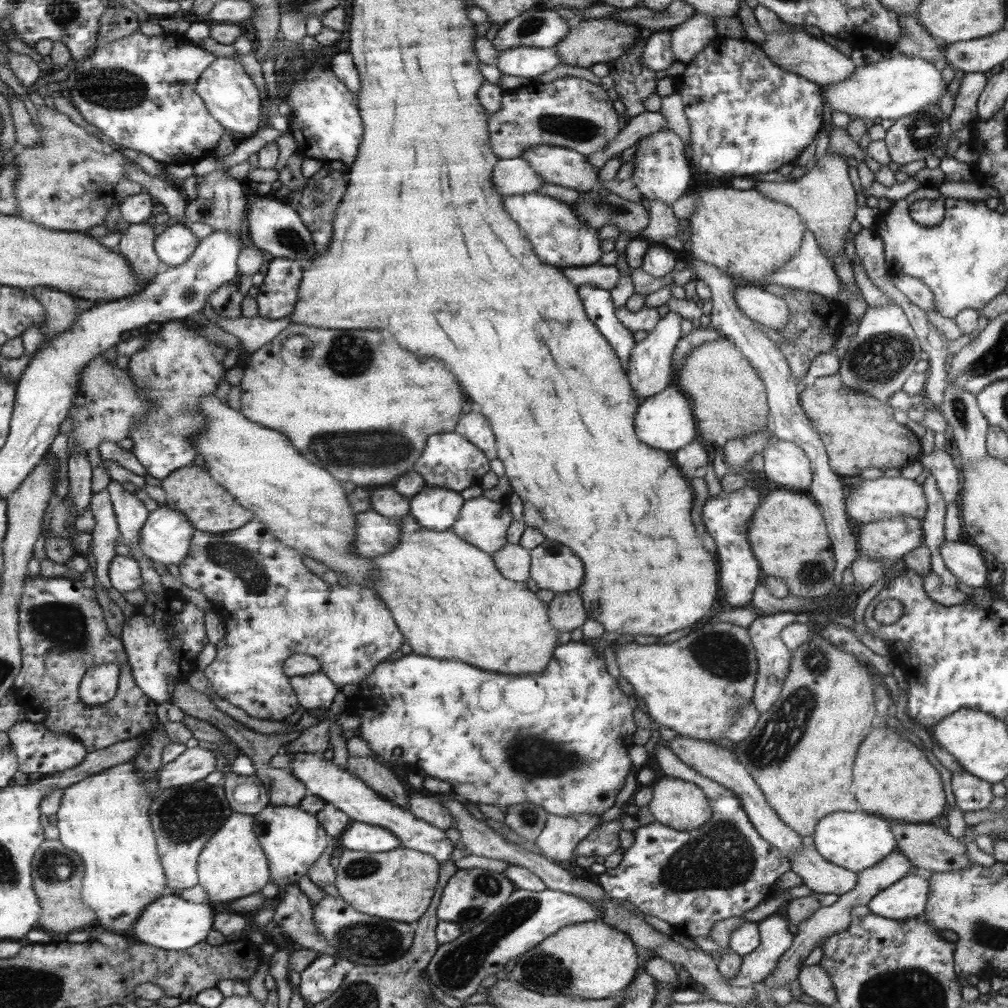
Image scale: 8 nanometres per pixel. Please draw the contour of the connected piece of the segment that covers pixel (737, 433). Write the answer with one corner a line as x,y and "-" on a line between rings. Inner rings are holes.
725,337
705,342
685,356
684,364
676,377
676,386
691,399
702,438
714,444
756,434
772,427
766,385
742,352

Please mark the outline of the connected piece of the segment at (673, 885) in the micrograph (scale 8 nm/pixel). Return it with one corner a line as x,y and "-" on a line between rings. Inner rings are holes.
657,744
654,752
658,756
660,770
665,776
697,784
703,789
713,808
713,818
703,826
688,832
670,828
656,820
652,824
639,826
634,831
634,843
624,851
620,865
616,869
607,869
604,874
598,875
597,883
608,896
617,901
626,900
634,904
640,912
665,920
676,931
688,937
710,937
708,932
716,921
741,916
746,910
758,906
762,900
770,898
770,894
764,892
773,890
776,880
784,875
784,872
792,871
792,864
788,856
755,828
735,792
684,764
684,761
666,745

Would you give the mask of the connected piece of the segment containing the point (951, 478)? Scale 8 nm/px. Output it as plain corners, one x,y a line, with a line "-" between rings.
934,449
929,454
924,453
920,460
923,466
931,470
931,475
936,479
937,487
943,494
945,503
959,500
959,493
963,487
960,469
952,461
952,457
943,450

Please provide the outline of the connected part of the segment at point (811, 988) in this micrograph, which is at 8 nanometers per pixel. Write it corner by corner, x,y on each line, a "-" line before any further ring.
820,963
802,966
797,979
802,993
812,996
821,1005
836,1007
837,994
831,976

